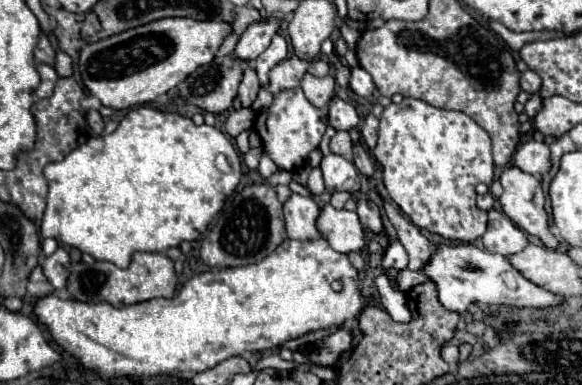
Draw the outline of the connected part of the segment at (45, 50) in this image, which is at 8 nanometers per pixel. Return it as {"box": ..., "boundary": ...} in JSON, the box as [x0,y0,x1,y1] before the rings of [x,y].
{"box":[34,33,56,67],"boundary":[[[42,33],[40,41],[38,41],[36,49],[34,49],[34,57],[36,57],[36,61],[38,61],[38,63],[44,63],[44,65],[54,67],[54,61],[56,61],[56,51],[54,51],[54,47],[50,45],[48,35],[44,35],[44,33]]]}

